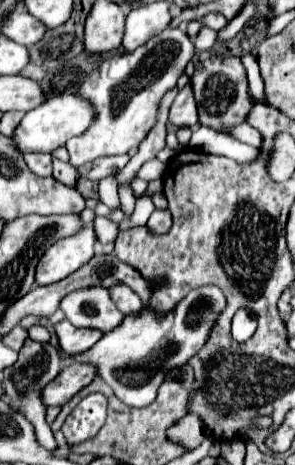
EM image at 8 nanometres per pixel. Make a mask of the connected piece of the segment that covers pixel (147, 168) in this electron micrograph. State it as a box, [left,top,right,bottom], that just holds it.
[136,158,167,181]

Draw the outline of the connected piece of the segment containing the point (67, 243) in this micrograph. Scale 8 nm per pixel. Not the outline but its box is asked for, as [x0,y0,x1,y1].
[36,224,96,284]

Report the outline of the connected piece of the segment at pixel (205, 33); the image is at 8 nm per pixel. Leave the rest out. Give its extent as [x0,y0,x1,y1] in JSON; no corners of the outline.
[194,28,218,52]

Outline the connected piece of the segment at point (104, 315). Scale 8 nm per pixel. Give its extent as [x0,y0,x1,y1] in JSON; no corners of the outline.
[60,286,124,332]

